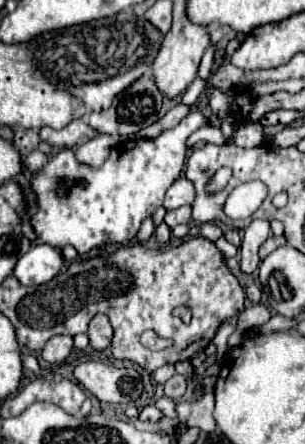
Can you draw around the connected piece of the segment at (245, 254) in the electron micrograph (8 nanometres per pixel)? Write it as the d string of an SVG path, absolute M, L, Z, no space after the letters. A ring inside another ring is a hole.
M252 220L252 224L244 230L244 236L242 236L242 246L240 246L240 268L246 272L246 274L252 274L258 264L260 264L260 258L258 258L258 248L266 242L266 238L270 236L270 222L268 220Z

